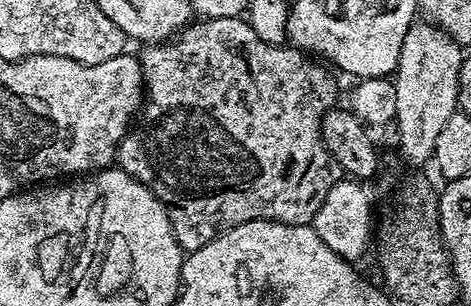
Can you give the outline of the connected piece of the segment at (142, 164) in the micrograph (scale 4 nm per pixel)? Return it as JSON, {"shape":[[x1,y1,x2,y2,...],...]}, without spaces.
{"shape":[[242,16,202,18,197,22,187,24,178,35,170,37,169,40,163,40,161,44,151,44,141,49,143,51,140,52,140,59,144,103,136,123,126,133,126,137,118,143,116,157,117,167,127,172,132,179,139,180,148,190,152,190,156,199,166,205,166,213,172,222,176,242,186,254,200,250,200,246,208,246,212,238,216,238,232,226,240,226,249,220,275,220,281,224,310,224,316,210,320,210,320,202,328,198,328,190,332,190,336,182,344,179,342,167,336,162,336,158,332,158,332,154,328,154,322,141,323,109,314,108,310,100,294,100,294,92,336,91,338,84,334,81,335,73,325,63,311,58,301,48,260,42,259,36]]}

